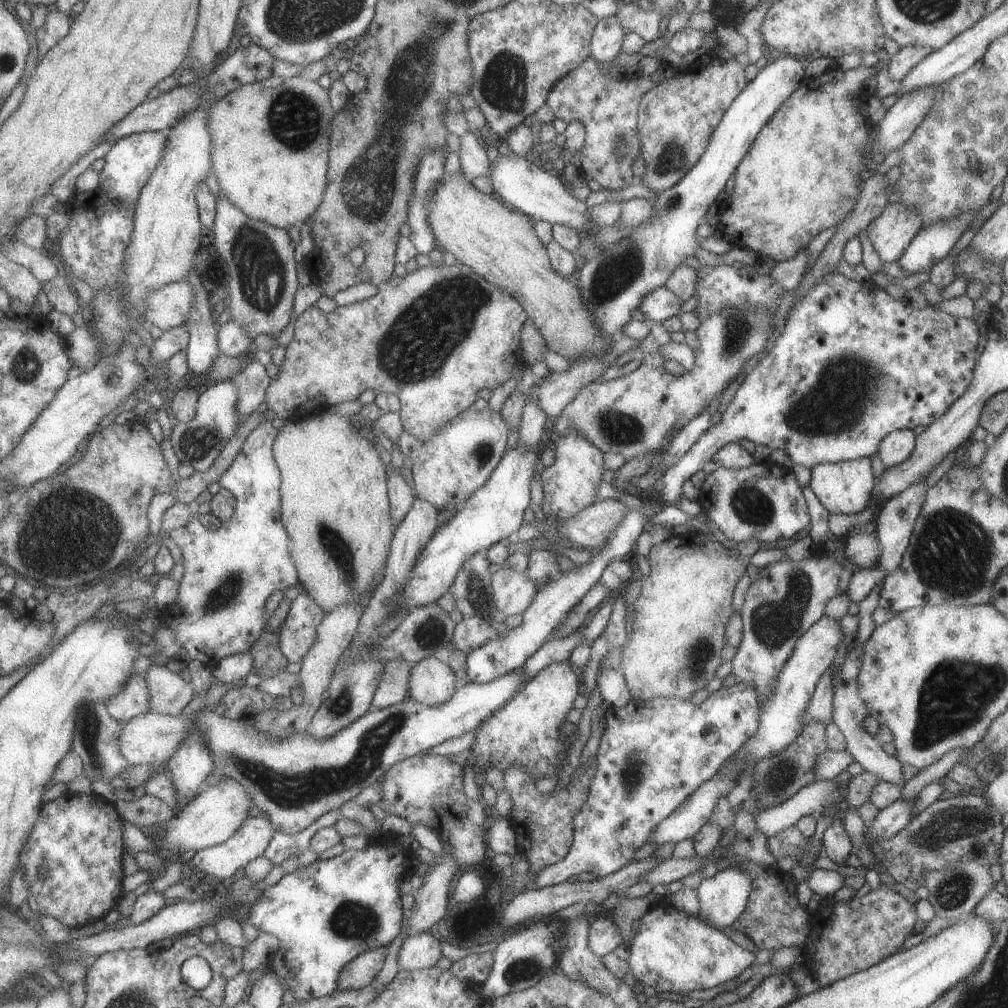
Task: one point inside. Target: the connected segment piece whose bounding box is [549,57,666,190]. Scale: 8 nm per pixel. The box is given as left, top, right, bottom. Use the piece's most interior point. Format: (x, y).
(608, 108)

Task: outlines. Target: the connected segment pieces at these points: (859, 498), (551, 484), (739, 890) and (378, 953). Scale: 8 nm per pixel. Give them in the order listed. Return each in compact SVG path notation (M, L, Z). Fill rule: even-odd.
M858 458L846 462L818 464L812 468L810 487L822 506L834 515L850 515L860 513L872 499L876 484L872 472L872 458Z
M572 426L572 434L570 436L558 436L555 438L557 444L557 456L558 462L554 466L547 468L543 472L543 482L546 492L546 506L544 512L550 516L558 516L559 522L564 520L570 520L572 516L576 516L578 512L582 512L584 508L587 508L596 500L598 496L598 486L602 484L602 474L606 470L604 466L604 456L602 452L596 448L594 444L588 442L588 438L584 438L580 432L574 430Z
M726 863L715 876L704 878L698 889L698 917L712 928L724 930L731 926L746 909L752 882L737 866Z
M388 946L372 948L348 964L340 974L341 990L359 990L370 986L386 964Z

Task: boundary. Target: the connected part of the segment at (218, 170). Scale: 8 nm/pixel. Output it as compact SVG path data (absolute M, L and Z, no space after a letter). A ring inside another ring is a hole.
M282 76L244 86L228 94L212 110L215 176L222 193L240 210L276 228L291 229L314 217L322 207L330 182L333 125L337 118L330 92L319 81L304 76Z

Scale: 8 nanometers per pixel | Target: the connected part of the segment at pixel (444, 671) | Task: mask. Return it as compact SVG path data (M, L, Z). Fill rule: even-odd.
M432 657L415 664L410 696L428 706L452 702L460 689L458 676L446 658Z

